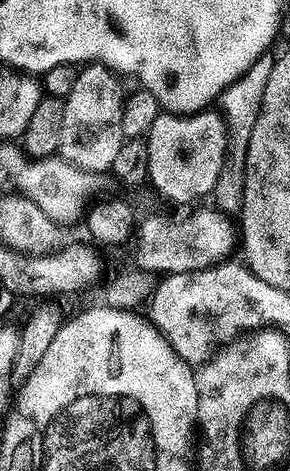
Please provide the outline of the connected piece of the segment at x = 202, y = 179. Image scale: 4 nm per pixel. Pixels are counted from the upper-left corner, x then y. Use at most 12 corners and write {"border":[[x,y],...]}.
{"border":[[212,107],[164,111],[145,143],[160,196],[215,192],[230,132]]}

